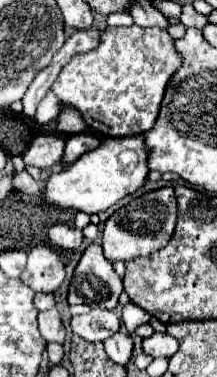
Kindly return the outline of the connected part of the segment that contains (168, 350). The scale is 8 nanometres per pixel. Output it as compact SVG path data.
M153 334L143 340L143 352L153 358L171 358L179 348L179 342L169 334Z

